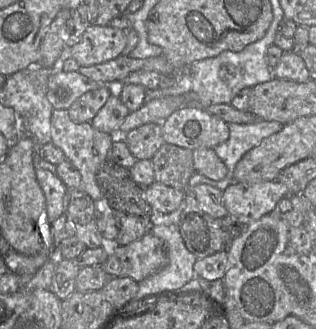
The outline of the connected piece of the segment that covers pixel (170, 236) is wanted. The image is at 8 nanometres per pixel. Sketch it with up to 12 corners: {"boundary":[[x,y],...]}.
{"boundary":[[177,225],[152,226],[168,264],[138,283],[134,299],[199,278]]}

